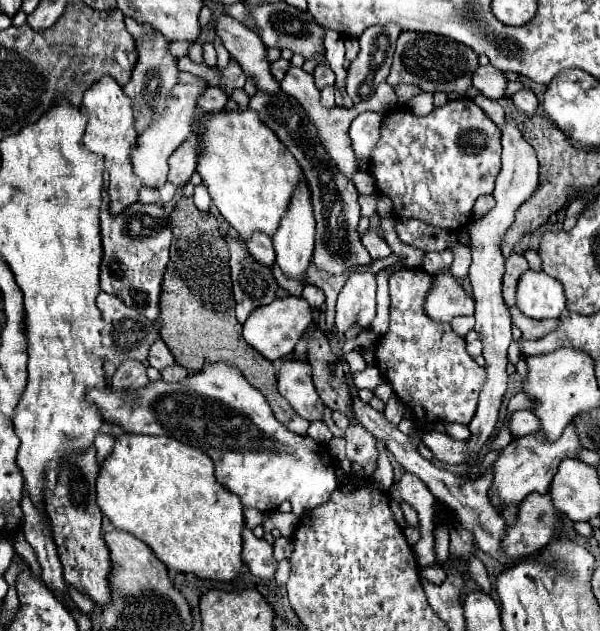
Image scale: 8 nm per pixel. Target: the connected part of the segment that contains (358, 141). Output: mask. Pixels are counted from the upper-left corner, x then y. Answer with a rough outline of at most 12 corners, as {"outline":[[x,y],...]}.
{"outline":[[361,113],[351,123],[355,155],[367,163],[379,141],[381,115]]}

